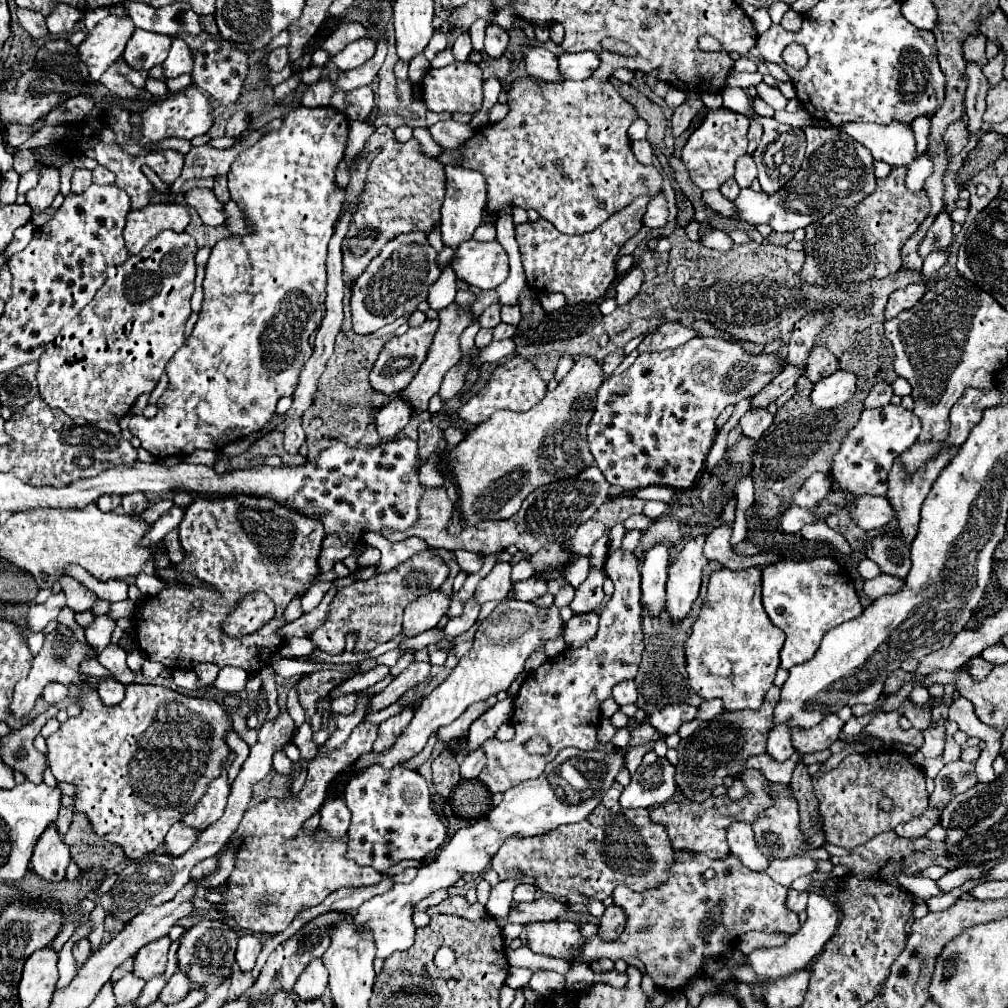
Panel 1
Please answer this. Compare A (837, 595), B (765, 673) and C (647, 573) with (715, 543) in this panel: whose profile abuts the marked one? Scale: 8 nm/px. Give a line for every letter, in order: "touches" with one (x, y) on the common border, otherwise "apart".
A: touches (773, 563)
B: touches (743, 568)
C: apart

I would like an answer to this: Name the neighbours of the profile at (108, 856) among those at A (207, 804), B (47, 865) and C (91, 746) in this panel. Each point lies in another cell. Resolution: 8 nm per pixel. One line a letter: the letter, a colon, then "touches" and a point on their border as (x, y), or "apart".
A: apart
B: touches (68, 847)
C: touches (100, 836)

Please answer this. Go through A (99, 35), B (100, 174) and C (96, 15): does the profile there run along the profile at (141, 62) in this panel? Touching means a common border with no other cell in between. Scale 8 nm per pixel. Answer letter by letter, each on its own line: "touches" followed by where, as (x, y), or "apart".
A: touches (127, 42)
B: apart
C: apart

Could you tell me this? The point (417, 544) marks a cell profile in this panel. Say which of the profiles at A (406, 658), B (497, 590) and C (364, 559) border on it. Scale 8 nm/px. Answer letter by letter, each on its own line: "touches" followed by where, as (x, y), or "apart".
A: apart
B: apart
C: touches (379, 552)

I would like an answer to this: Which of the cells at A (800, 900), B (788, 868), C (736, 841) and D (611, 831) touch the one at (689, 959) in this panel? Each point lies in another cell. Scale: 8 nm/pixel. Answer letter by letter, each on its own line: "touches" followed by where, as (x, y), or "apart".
A: touches (788, 906)
B: touches (775, 881)
C: touches (747, 866)
D: touches (648, 888)

